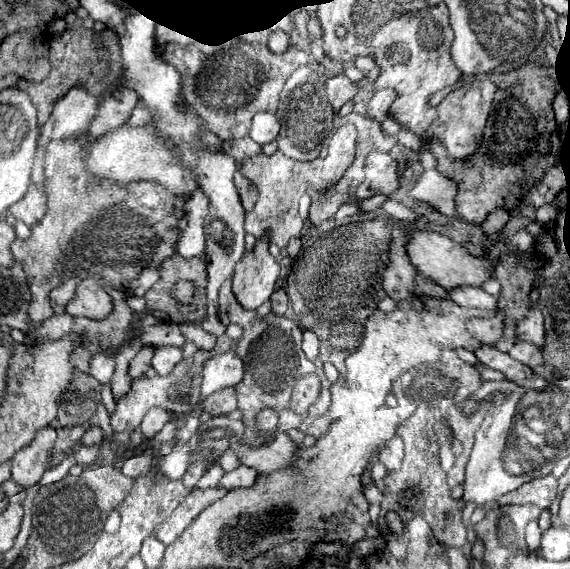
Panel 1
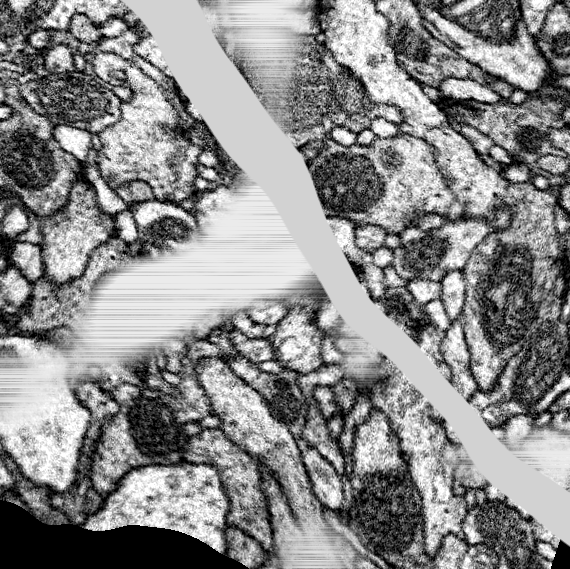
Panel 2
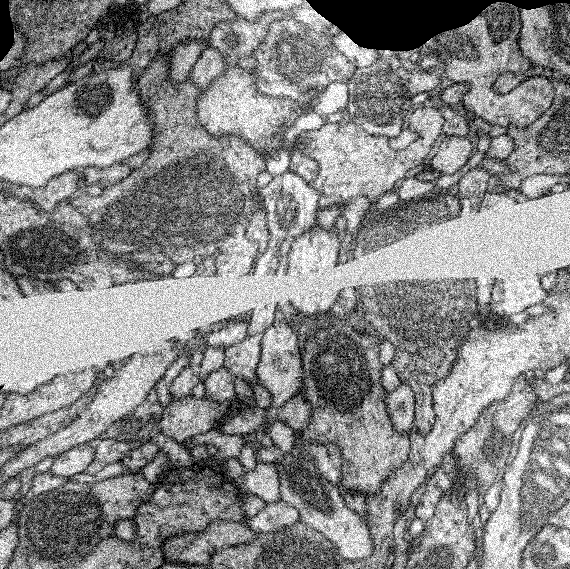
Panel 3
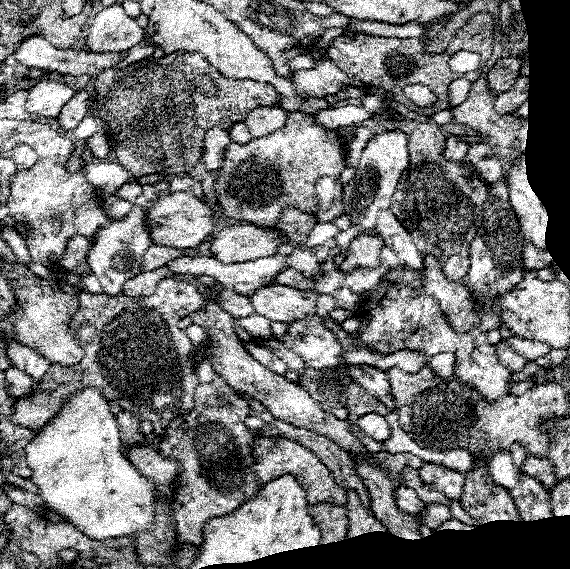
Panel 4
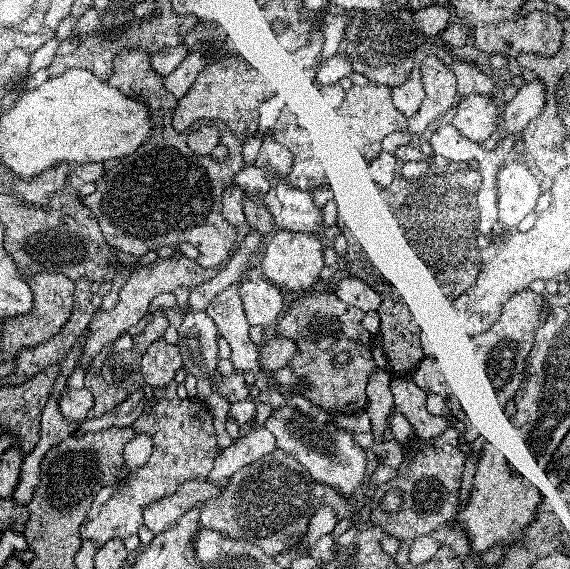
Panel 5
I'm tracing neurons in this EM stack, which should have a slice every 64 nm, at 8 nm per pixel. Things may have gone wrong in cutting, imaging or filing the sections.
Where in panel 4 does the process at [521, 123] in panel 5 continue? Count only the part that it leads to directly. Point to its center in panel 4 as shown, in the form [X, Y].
[35, 52]

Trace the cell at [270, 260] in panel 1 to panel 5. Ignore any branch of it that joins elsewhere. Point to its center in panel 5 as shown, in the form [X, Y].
[294, 259]

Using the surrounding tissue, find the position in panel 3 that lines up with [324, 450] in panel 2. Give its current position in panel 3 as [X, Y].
[101, 456]

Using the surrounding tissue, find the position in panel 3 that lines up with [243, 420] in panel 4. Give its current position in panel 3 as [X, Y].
[81, 283]

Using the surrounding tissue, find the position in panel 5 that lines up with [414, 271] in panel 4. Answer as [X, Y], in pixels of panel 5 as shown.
[214, 466]

